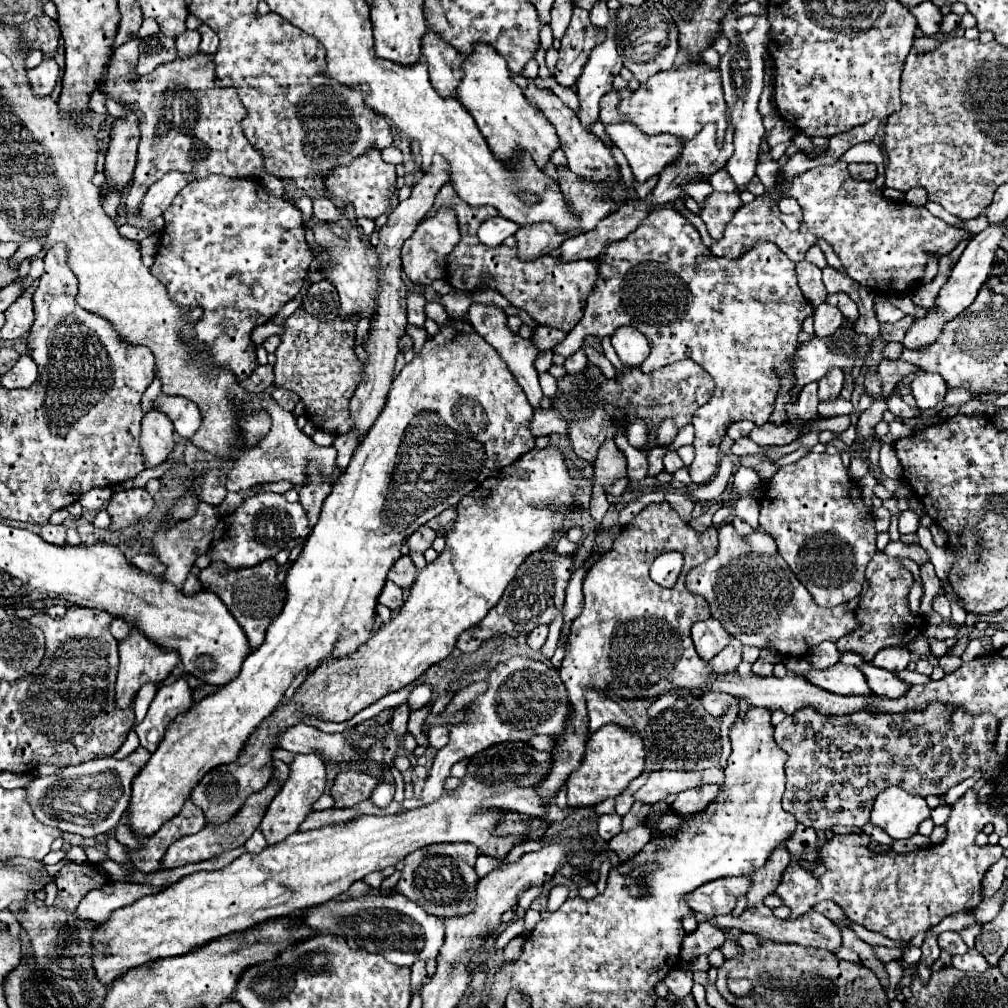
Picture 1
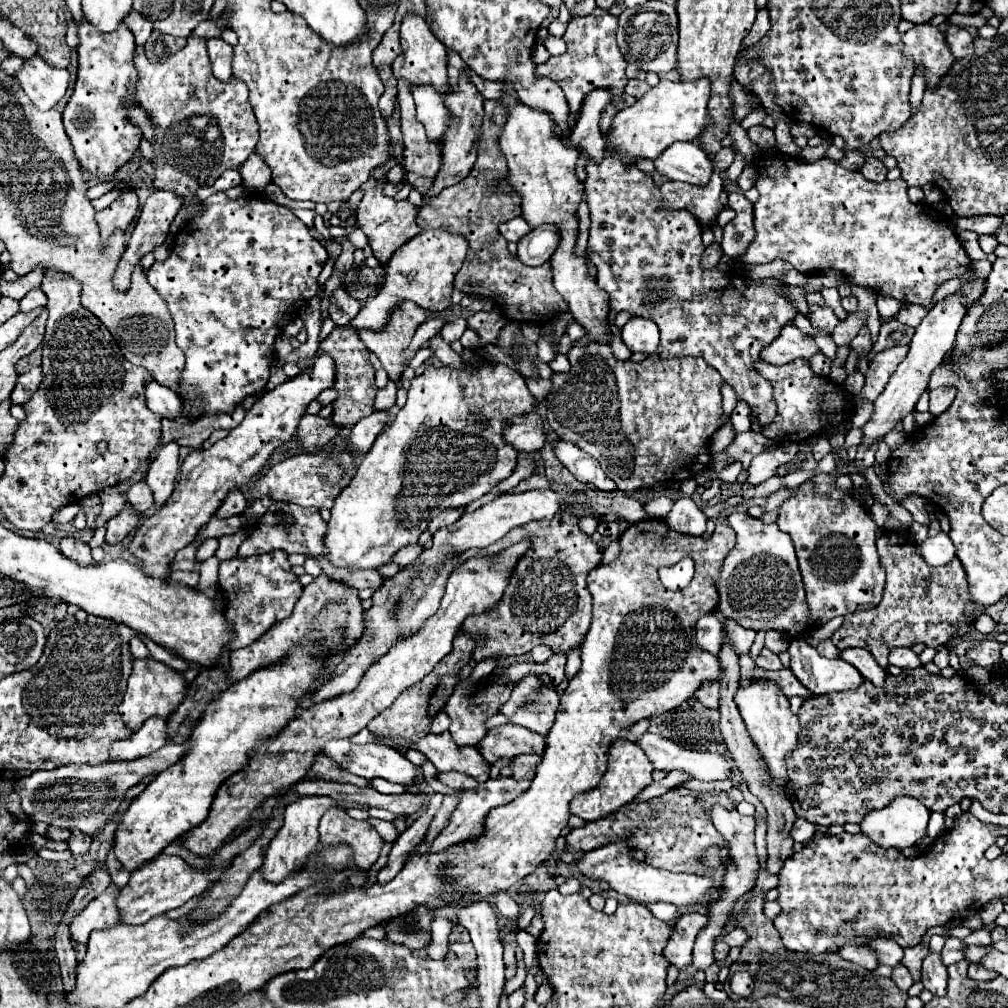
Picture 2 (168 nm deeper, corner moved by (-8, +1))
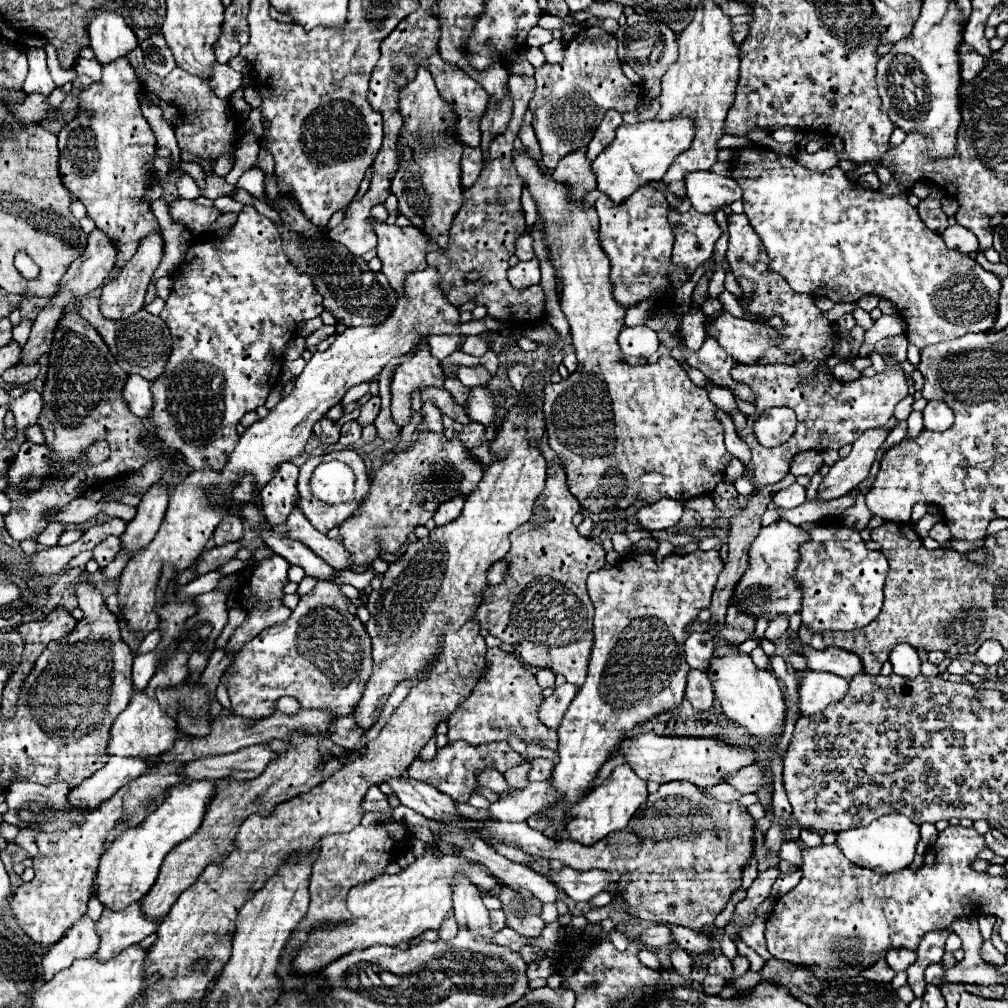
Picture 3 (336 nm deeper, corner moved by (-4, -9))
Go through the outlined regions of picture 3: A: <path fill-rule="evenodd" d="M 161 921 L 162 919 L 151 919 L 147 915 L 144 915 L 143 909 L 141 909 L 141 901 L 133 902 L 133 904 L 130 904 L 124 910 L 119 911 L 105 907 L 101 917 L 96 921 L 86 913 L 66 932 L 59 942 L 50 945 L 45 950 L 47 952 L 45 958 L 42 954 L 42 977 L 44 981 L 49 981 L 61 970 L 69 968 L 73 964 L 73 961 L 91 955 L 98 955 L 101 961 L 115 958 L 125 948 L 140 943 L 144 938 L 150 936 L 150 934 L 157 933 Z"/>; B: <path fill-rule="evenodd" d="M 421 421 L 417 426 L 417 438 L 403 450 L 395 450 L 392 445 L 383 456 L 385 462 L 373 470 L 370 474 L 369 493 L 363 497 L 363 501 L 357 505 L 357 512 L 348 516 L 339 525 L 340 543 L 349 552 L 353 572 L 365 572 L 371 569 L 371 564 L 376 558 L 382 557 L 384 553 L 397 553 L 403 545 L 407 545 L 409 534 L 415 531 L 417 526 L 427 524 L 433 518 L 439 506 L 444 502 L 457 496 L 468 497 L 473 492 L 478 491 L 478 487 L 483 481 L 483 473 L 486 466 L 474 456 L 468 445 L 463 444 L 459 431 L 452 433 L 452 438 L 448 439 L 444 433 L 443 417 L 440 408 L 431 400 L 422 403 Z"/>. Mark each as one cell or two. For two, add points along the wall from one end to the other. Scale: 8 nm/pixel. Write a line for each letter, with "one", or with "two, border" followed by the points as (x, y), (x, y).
A: two, border (96, 921), (95, 927), (99, 937), (96, 954)
B: one

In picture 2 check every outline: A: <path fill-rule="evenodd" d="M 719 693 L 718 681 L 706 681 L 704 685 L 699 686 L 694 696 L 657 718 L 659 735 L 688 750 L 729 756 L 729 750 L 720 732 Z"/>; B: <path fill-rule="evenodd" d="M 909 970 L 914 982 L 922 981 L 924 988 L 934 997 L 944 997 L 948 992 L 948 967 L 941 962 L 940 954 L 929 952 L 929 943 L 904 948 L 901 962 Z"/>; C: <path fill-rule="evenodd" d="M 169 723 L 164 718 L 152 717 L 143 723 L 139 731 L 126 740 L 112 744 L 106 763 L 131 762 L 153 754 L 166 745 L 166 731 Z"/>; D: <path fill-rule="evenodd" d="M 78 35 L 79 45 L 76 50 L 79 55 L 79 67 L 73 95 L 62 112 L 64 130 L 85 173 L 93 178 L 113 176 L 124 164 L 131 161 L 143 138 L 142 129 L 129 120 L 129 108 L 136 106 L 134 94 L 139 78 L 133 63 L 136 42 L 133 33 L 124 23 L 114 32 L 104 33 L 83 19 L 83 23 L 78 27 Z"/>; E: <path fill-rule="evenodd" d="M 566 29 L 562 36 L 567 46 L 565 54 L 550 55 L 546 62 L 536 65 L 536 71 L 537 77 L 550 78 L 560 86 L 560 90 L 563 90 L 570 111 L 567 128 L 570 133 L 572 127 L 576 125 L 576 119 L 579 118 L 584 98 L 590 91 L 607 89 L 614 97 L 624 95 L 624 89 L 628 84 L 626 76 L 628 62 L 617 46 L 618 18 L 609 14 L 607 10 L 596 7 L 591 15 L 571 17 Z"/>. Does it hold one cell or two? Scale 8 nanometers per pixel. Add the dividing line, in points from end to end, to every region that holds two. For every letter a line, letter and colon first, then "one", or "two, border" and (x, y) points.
A: two, border (693, 696), (707, 707), (717, 709)
B: two, border (930, 953), (921, 963), (922, 980)
C: one
D: one
E: one

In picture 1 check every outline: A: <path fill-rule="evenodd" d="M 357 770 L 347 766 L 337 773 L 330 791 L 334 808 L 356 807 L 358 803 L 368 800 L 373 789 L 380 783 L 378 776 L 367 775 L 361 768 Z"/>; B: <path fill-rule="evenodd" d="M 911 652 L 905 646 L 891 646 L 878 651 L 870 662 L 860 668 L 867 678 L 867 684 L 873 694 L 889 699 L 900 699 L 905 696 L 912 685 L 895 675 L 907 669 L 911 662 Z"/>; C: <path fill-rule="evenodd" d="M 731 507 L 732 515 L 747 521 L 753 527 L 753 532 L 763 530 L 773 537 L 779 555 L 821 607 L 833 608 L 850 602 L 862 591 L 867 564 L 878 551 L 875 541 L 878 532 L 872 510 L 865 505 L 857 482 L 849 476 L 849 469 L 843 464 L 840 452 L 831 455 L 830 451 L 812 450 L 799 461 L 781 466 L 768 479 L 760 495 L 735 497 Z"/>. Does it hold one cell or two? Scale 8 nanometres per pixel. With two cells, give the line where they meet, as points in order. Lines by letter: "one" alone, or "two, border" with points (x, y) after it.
A: one
B: two, border (870, 663), (883, 668), (895, 673)
C: two, border (759, 495), (757, 519), (762, 529)

